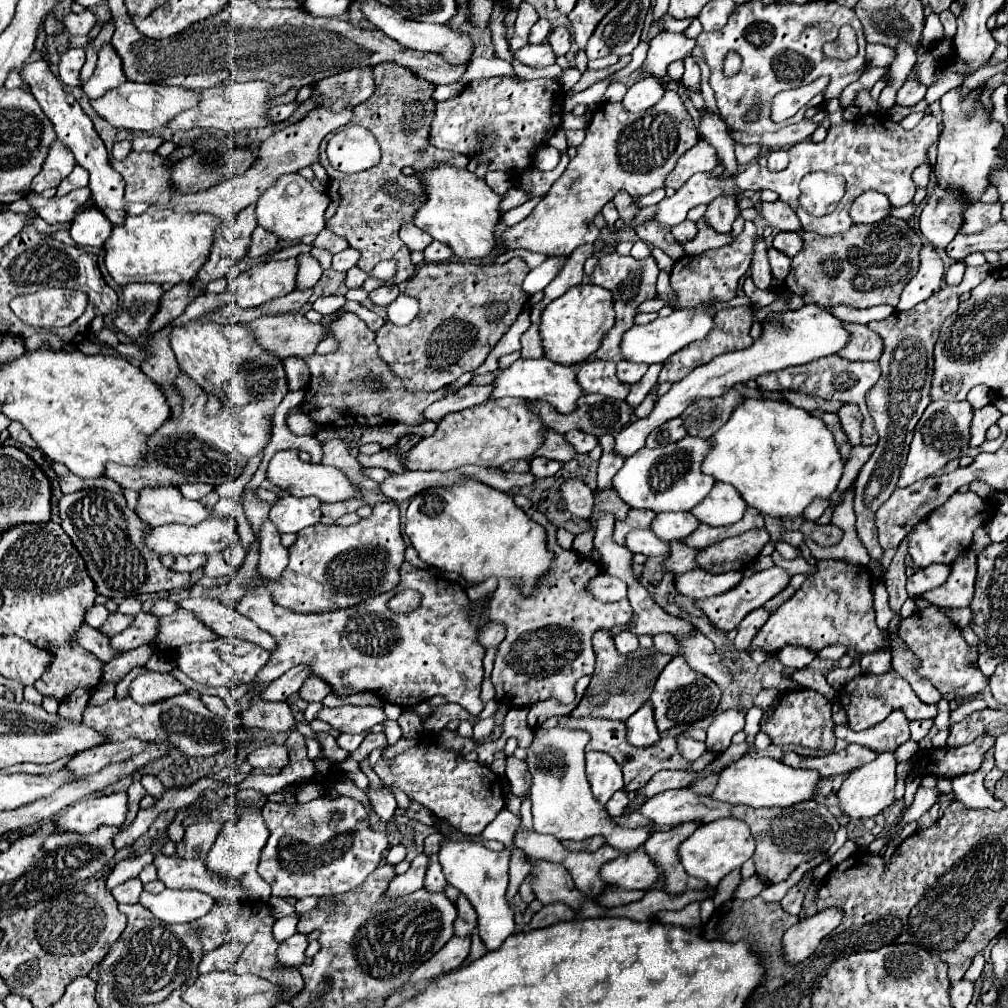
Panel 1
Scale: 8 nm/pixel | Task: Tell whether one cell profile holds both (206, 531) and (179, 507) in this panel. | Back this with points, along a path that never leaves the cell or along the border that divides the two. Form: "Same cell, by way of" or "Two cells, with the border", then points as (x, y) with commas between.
Two cells, with the border (148, 528), (161, 527), (165, 524), (182, 524), (192, 526), (201, 523), (203, 520), (209, 519), (213, 515)

